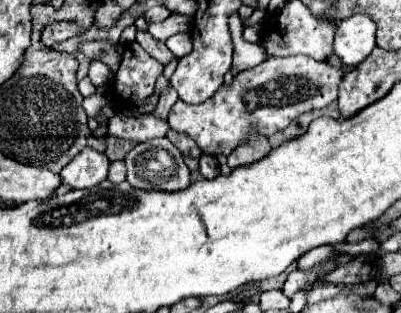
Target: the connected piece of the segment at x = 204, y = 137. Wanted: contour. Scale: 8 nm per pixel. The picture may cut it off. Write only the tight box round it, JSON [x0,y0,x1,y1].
[167,56,343,154]

